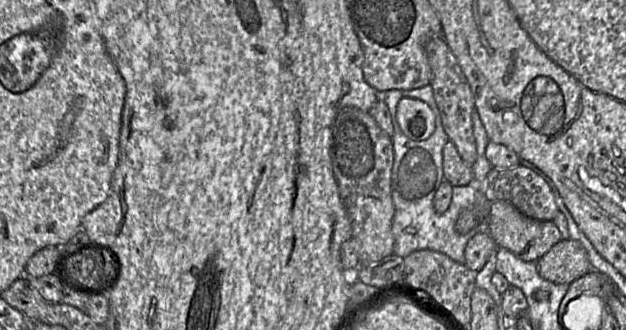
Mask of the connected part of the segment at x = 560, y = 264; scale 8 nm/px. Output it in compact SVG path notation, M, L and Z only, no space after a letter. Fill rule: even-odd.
M571 238L561 239L536 263L539 275L554 284L571 284L591 270L586 249Z

